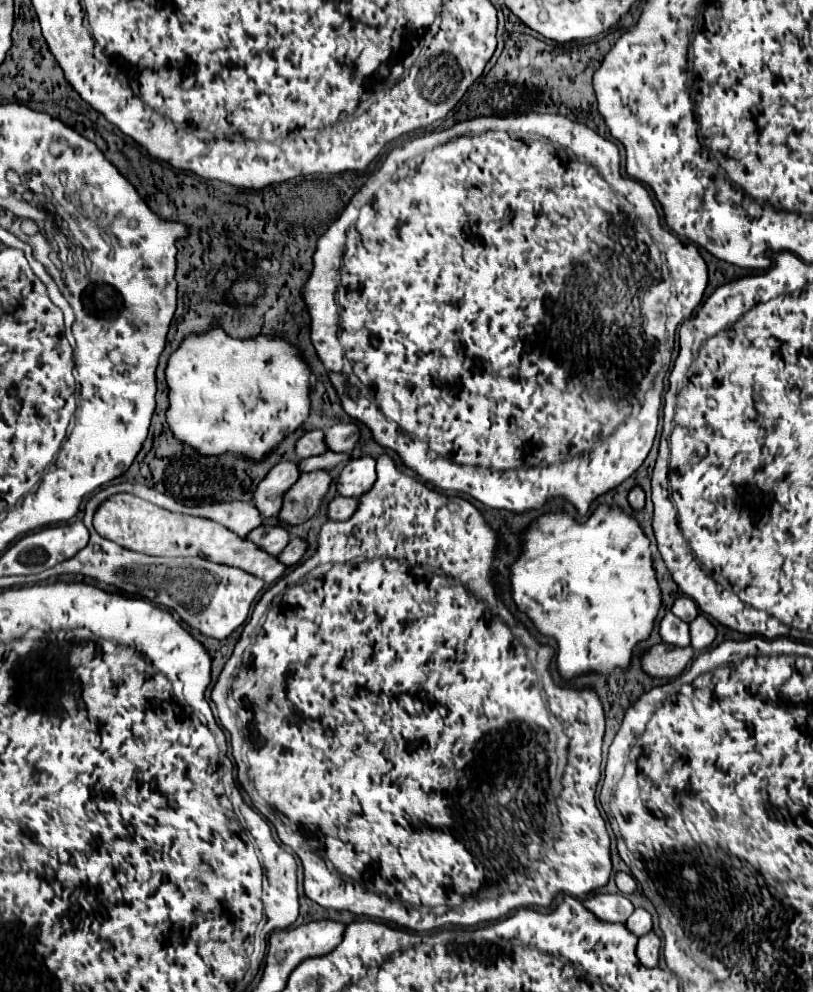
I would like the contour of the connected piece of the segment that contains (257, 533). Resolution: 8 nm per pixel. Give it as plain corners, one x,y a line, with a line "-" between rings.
260,525
248,533
248,539
260,545
268,553
282,553
290,541
290,533
282,525

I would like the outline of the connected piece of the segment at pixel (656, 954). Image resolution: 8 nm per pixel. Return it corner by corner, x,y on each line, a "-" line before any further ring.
654,931
642,935
638,939
638,959
640,963
644,963
646,967
656,967
658,965
658,959
660,959
660,939

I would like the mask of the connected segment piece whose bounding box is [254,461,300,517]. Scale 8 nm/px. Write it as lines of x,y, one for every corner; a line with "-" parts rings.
298,461
278,463
258,485
254,493
254,505
264,517
278,515
284,503
284,493
300,479

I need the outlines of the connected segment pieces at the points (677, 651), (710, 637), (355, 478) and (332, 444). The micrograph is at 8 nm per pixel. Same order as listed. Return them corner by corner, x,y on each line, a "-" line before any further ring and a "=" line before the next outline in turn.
668,643
654,645
642,657
642,669
652,677
678,677
694,655
692,647
674,647
=
698,615
690,623
690,635
692,635
692,647
696,651
702,651
702,649
708,649
716,639
716,627
704,615
=
362,455
344,465
338,477
338,493
344,497
362,497
376,483
376,461
=
340,423
326,431
326,445
330,451
350,453
360,441
360,427
356,423

